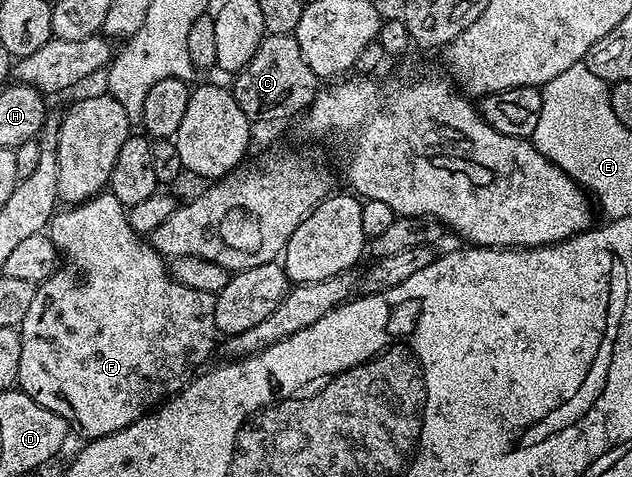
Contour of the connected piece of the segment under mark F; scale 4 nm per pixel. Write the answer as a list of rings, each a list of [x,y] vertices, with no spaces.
[[[102,191],[91,200],[81,202],[80,205],[58,208],[49,221],[47,236],[53,240],[58,254],[63,258],[63,264],[46,281],[37,285],[35,299],[31,299],[31,307],[27,307],[27,315],[19,327],[21,350],[16,388],[31,399],[35,399],[39,407],[47,407],[47,411],[55,411],[55,415],[68,421],[76,432],[78,429],[83,435],[82,438],[106,437],[115,431],[123,431],[123,427],[135,423],[154,407],[160,406],[166,399],[180,393],[194,374],[206,364],[204,361],[213,353],[213,344],[219,341],[215,327],[215,296],[207,291],[191,291],[191,287],[183,287],[175,280],[169,273],[166,258],[155,252],[148,240],[129,226],[127,206],[119,203],[119,199],[115,199],[115,195],[108,191]]]

